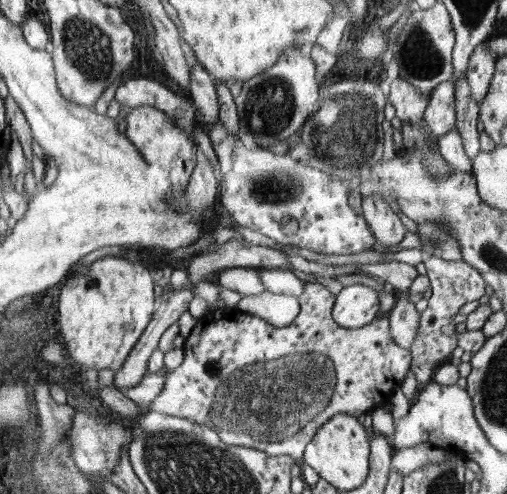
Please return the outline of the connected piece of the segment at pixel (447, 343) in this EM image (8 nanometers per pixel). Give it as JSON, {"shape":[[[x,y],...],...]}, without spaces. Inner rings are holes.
{"shape":[[[441,257],[426,259],[425,266],[430,279],[428,290],[427,309],[420,314],[418,322],[418,335],[414,338],[414,344],[410,346],[411,371],[416,375],[418,389],[428,385],[433,379],[436,365],[440,361],[451,357],[457,348],[457,331],[453,325],[453,318],[463,305],[479,300],[485,295],[484,278],[479,275],[478,269],[468,265],[463,259],[460,261],[446,261]]]}

